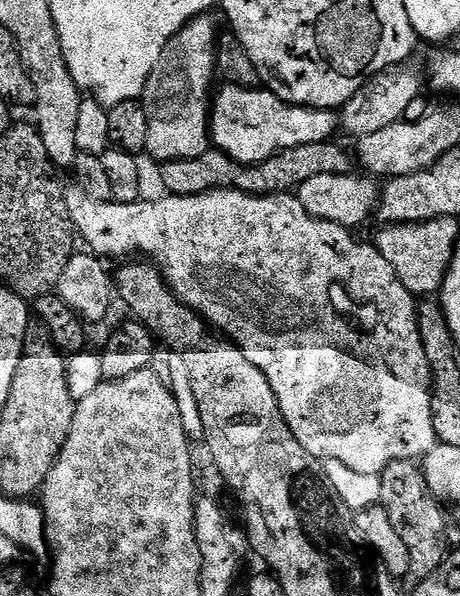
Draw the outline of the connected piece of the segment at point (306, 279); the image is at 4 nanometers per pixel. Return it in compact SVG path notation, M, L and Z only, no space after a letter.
M72 185L64 192L64 204L72 218L72 226L75 234L80 235L88 242L87 250L95 253L97 256L105 257L104 255L128 255L124 257L132 257L136 250L140 250L141 256L147 257L155 266L159 267L160 274L168 280L168 285L171 287L172 292L178 296L181 303L190 308L206 320L217 332L223 333L227 338L231 339L237 347L242 348L246 353L246 357L258 369L262 369L264 376L270 381L270 385L276 394L278 405L282 409L282 417L286 421L286 425L290 425L290 433L294 433L294 437L298 437L298 445L302 445L302 449L306 449L306 453L310 453L315 459L321 461L326 459L333 459L334 461L342 461L342 465L347 465L349 469L354 469L358 473L374 473L380 475L385 469L386 465L390 465L395 459L415 459L417 461L423 460L424 456L429 455L436 447L438 442L436 434L434 433L434 417L432 416L432 370L430 369L430 361L426 361L426 349L422 345L422 337L418 329L418 321L416 320L416 309L418 306L417 300L406 289L406 285L402 285L402 281L398 281L398 273L394 273L394 269L390 269L390 261L386 261L386 257L382 257L382 253L371 242L360 244L355 239L353 232L347 227L338 225L334 221L326 221L314 217L310 213L306 213L306 209L302 205L299 197L292 193L281 193L278 195L247 195L241 191L207 191L206 193L198 193L190 197L182 197L181 195L165 194L164 199L156 199L153 203L144 203L145 201L137 201L134 203L117 203L109 201L104 197L97 197L95 195L88 195L80 188L79 185Z

